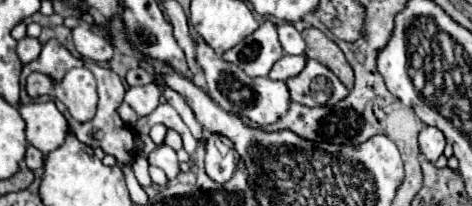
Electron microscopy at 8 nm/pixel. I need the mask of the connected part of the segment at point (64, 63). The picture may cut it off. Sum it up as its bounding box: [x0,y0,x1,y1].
[20,40,84,104]

